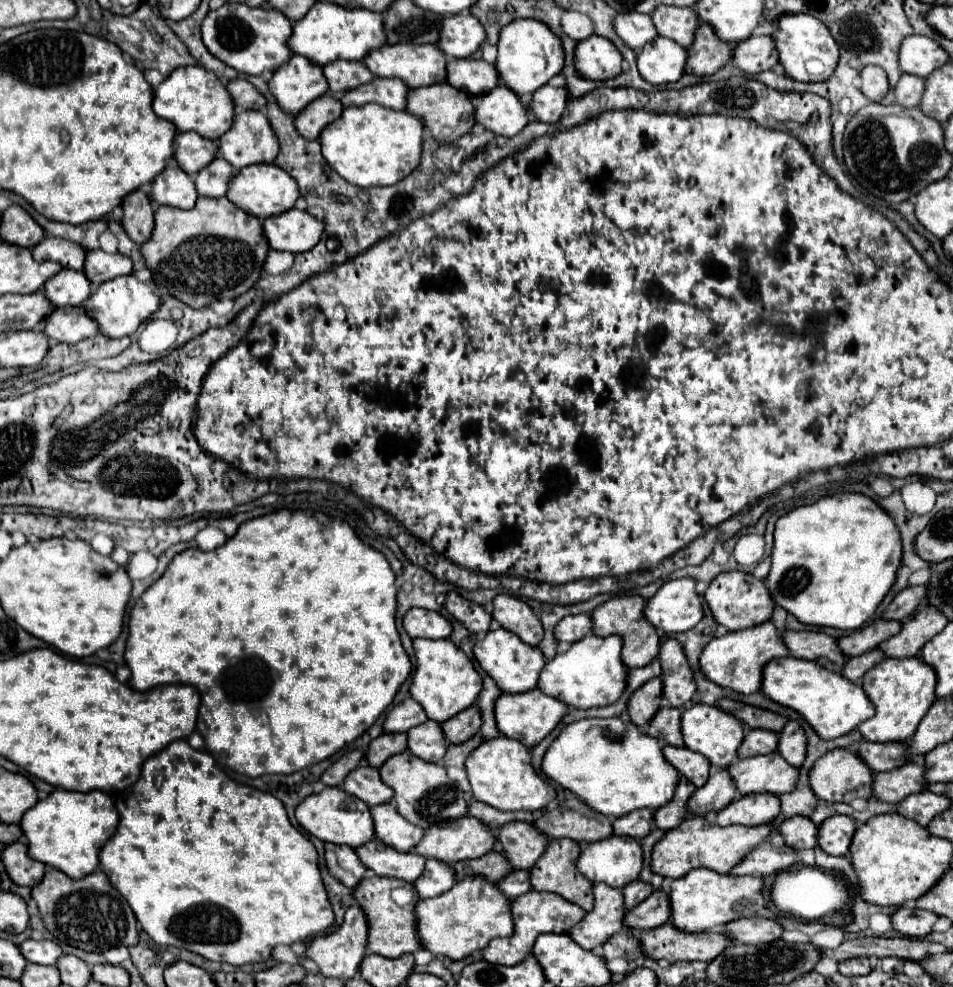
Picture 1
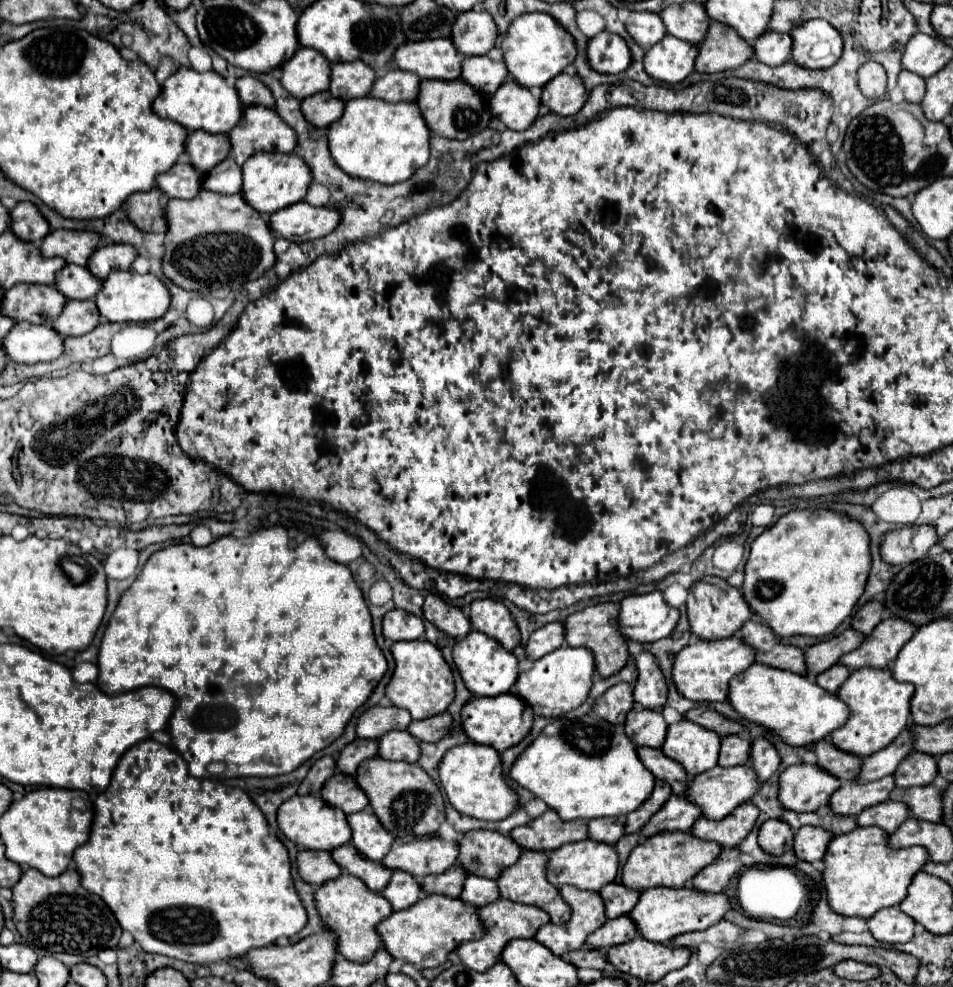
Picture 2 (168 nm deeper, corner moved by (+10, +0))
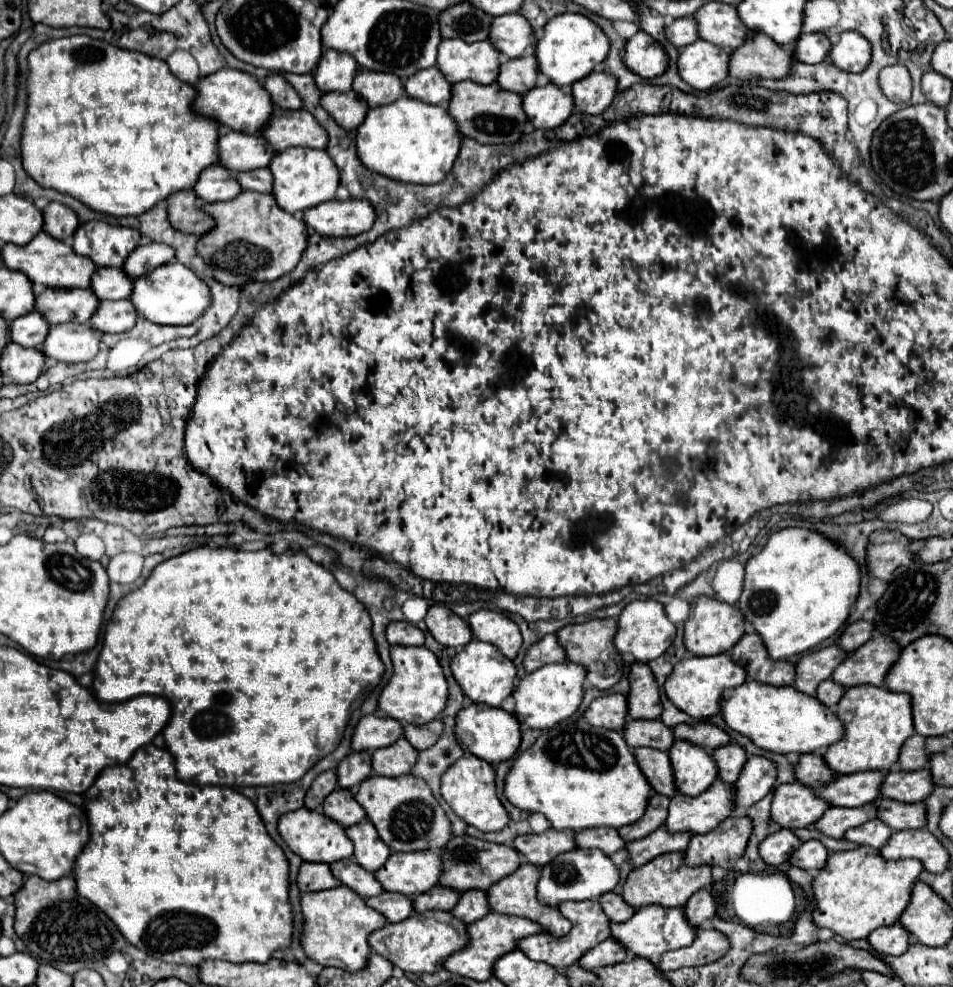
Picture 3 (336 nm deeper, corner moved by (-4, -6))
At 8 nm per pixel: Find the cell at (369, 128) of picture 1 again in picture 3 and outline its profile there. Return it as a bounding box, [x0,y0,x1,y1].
[356,96,462,184]

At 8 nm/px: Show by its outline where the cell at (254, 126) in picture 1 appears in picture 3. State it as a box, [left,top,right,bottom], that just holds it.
[262,108,328,152]

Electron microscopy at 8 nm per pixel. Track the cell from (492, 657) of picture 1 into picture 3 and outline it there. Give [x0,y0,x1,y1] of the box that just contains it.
[450,638,516,706]

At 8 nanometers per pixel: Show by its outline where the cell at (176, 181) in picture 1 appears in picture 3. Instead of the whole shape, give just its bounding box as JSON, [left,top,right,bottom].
[194,164,242,202]

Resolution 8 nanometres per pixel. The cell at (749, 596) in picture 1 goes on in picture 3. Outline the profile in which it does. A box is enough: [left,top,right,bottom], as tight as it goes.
[684,596,744,656]

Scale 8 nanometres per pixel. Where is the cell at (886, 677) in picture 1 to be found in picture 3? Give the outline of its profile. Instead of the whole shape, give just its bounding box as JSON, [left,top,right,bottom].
[822,686,914,774]

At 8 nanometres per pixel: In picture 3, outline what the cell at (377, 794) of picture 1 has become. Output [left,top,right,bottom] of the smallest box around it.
[322,788,366,828]

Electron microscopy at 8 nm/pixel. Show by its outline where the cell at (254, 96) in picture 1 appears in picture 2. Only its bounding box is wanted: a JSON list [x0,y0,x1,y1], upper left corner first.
[236,76,274,108]

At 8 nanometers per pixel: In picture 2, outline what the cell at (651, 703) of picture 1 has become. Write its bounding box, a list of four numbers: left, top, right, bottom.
[594,684,634,724]

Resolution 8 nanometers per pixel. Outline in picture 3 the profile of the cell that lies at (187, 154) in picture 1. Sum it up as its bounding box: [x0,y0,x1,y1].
[218,130,274,172]

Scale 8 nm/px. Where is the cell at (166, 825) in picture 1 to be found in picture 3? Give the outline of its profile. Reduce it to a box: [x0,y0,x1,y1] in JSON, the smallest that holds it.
[74,744,292,966]

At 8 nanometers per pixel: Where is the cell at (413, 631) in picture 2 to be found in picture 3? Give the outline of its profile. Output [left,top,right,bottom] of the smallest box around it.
[386,620,424,646]

